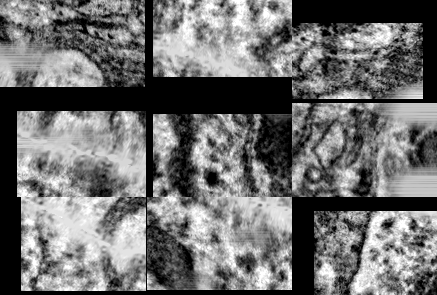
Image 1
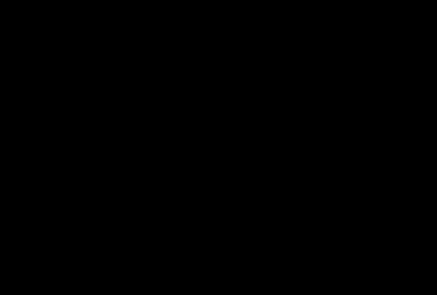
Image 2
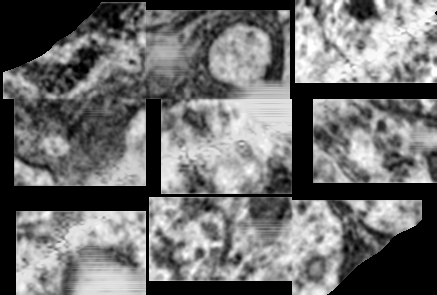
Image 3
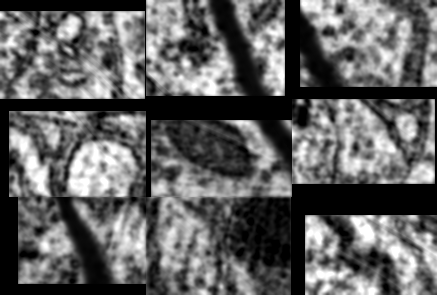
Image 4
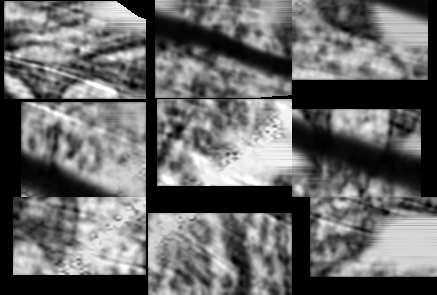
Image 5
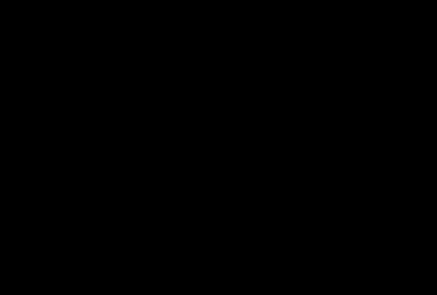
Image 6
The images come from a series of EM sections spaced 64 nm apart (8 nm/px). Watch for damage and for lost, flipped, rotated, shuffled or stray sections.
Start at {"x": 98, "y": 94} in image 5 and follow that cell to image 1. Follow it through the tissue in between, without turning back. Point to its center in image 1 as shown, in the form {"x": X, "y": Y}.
{"x": 67, "y": 80}

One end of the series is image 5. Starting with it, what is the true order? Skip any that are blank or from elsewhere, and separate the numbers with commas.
5, 4, 1, 3

